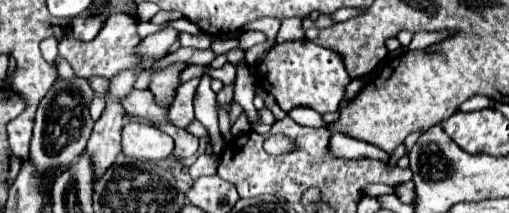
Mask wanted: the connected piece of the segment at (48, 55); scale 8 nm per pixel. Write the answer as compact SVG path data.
M46 38L46 40L42 40L40 50L42 50L42 56L46 58L46 62L50 60L50 62L54 64L54 58L56 58L56 48L58 48L58 40L56 40L56 38Z

